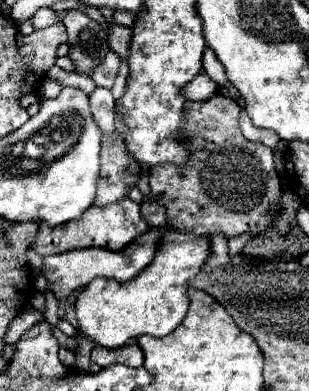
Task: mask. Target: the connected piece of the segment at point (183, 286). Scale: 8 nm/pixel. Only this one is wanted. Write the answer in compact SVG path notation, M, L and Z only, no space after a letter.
M169 232L161 240L155 260L131 282L119 284L107 278L95 278L75 302L75 314L79 322L79 334L91 340L95 346L109 350L121 348L137 340L143 334L161 338L167 336L185 318L189 300L189 280L199 272L203 260L209 254L209 238L191 236L183 232Z

